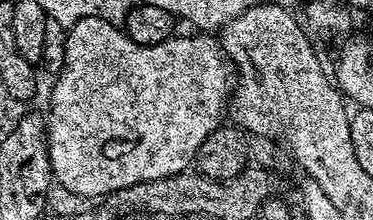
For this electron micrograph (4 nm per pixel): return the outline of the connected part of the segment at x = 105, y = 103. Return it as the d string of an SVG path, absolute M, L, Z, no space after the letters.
M84 17L69 28L66 36L66 60L62 70L57 72L54 88L50 91L50 111L48 110L48 138L50 141L50 170L53 178L62 182L66 191L74 195L83 195L86 199L97 200L99 197L111 195L113 191L124 189L128 185L136 185L153 179L163 179L179 175L195 162L200 145L223 122L222 114L227 114L228 100L232 95L232 64L226 58L221 42L210 33L193 33L194 35L175 34L173 39L160 41L160 45L140 45L127 37L121 26L109 19L100 17Z

